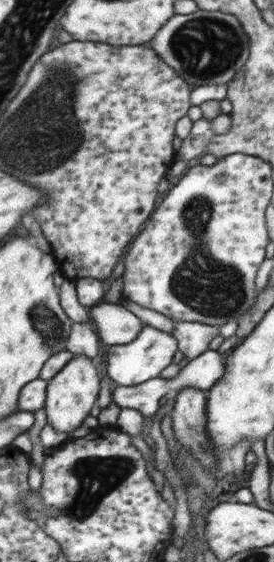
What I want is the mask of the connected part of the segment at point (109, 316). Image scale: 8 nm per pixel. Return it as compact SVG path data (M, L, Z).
M119 303L93 305L90 318L94 320L101 340L110 346L129 344L145 325Z

